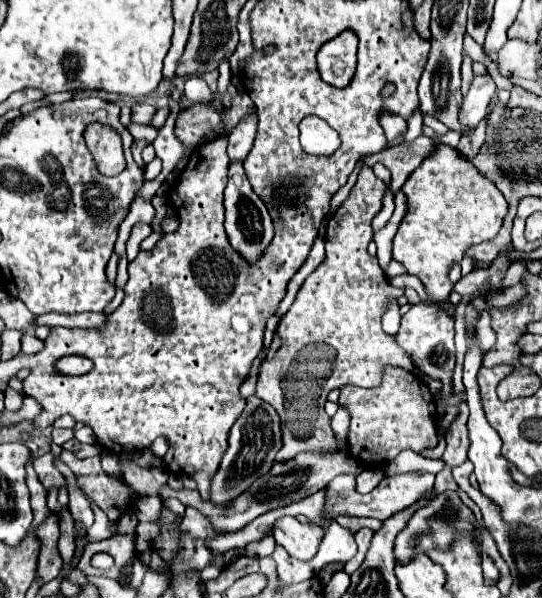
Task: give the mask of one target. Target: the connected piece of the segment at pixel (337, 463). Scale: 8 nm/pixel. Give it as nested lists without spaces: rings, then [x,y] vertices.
[[[333,451],[333,453],[299,453],[297,457],[293,457],[291,461],[281,461],[281,463],[275,463],[273,469],[259,477],[259,481],[255,481],[255,485],[251,485],[245,493],[241,493],[231,505],[227,507],[215,507],[213,503],[209,501],[203,501],[199,497],[199,491],[197,489],[181,489],[181,491],[175,491],[171,489],[169,485],[165,485],[161,489],[161,499],[167,499],[167,497],[177,497],[181,499],[185,505],[193,505],[197,507],[203,515],[207,515],[213,523],[213,527],[219,531],[219,533],[227,533],[227,531],[237,531],[241,527],[245,527],[247,523],[251,523],[255,517],[271,511],[271,509],[277,509],[277,507],[285,507],[289,503],[295,503],[295,501],[301,501],[313,493],[317,493],[319,489],[327,487],[331,479],[335,479],[337,475],[341,473],[353,473],[353,475],[359,475],[361,473],[361,467],[359,463],[347,455],[347,453],[341,453],[341,451]]]

